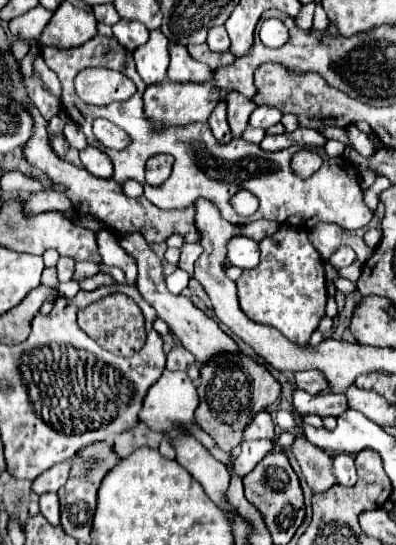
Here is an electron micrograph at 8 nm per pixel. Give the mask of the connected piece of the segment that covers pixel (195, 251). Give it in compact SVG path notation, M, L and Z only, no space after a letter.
M186 243L186 245L182 247L178 267L184 269L184 271L192 277L192 275L194 275L194 263L198 261L200 255L202 255L202 245L200 245L200 243Z

